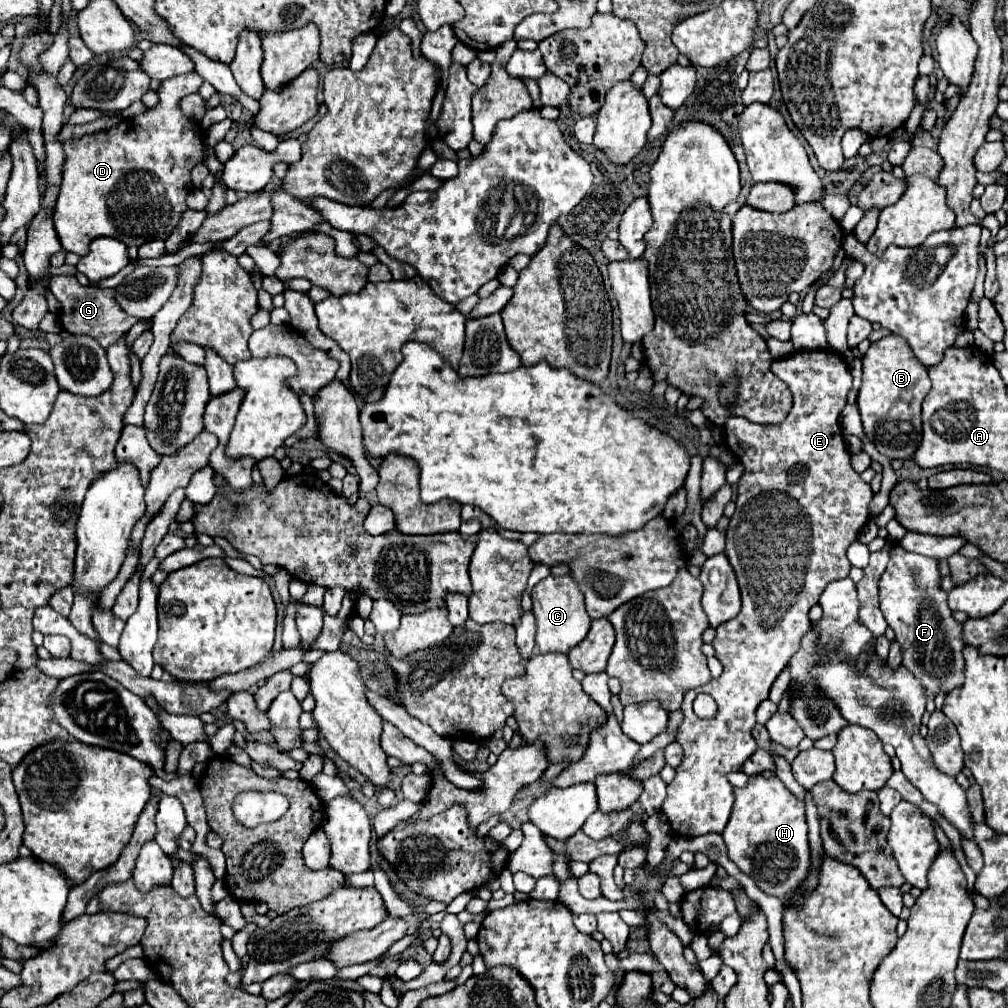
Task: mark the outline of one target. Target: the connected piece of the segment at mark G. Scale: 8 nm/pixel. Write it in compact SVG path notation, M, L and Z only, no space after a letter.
M51 276L49 278L49 290L57 296L61 302L61 326L71 334L89 334L101 342L101 346L109 346L117 342L133 324L137 324L137 318L131 318L117 306L113 298L113 290L101 290L95 286L81 286L75 276Z

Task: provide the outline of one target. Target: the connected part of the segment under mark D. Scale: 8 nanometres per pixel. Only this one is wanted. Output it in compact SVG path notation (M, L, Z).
M197 72L169 78L161 82L157 90L159 104L155 108L137 118L123 120L117 128L63 142L63 186L53 212L53 226L63 250L85 256L89 242L99 236L117 238L125 246L141 246L151 238L165 240L171 234L181 214L187 210L185 198L191 190L191 170L203 160L203 130L197 122L183 116L179 104L183 96L195 94L203 82Z

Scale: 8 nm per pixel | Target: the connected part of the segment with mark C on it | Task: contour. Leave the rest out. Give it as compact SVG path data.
M571 574L565 576L547 576L533 590L533 614L537 618L537 650L539 652L561 652L567 654L573 646L577 646L589 632L591 618L585 610L583 592Z

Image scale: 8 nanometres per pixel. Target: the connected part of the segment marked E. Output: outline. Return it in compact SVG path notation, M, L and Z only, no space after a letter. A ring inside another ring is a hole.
M833 350L793 352L785 358L773 360L771 372L781 378L795 396L789 416L781 424L753 424L741 416L729 416L725 422L725 440L731 452L745 466L737 490L737 510L727 528L725 548L739 580L743 608L737 618L717 626L715 640L711 642L717 660L723 664L723 674L711 678L705 686L699 686L699 690L689 690L681 704L683 722L677 728L675 740L683 746L685 756L679 768L675 768L673 782L667 784L667 798L661 806L663 816L677 836L703 836L709 832L723 834L733 806L733 786L727 782L725 774L739 770L757 750L757 744L751 738L755 710L769 696L771 684L797 652L801 636L811 628L809 610L819 602L825 586L849 576L851 562L847 560L847 548L857 540L859 530L869 520L873 490L851 468L851 454L839 428L839 414L845 408L851 390L851 372L847 362ZM701 692L711 694L717 702L717 714L711 720L699 718L693 712L693 700Z

